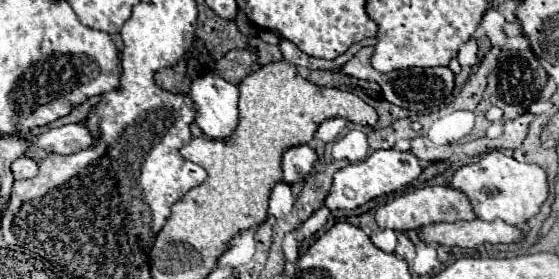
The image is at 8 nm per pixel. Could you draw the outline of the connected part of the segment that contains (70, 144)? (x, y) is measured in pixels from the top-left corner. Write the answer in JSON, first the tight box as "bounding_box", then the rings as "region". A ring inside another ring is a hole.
{"bounding_box":[34,124,94,156],"region":[[[66,124],[66,126],[52,128],[52,130],[36,136],[34,144],[48,152],[68,156],[68,154],[80,152],[84,148],[90,148],[94,144],[94,138],[84,124]]]}

